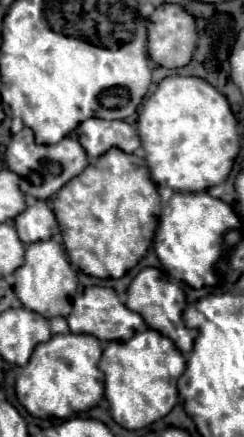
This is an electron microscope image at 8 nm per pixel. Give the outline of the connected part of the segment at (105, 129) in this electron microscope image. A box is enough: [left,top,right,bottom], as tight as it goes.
[74,118,140,158]

